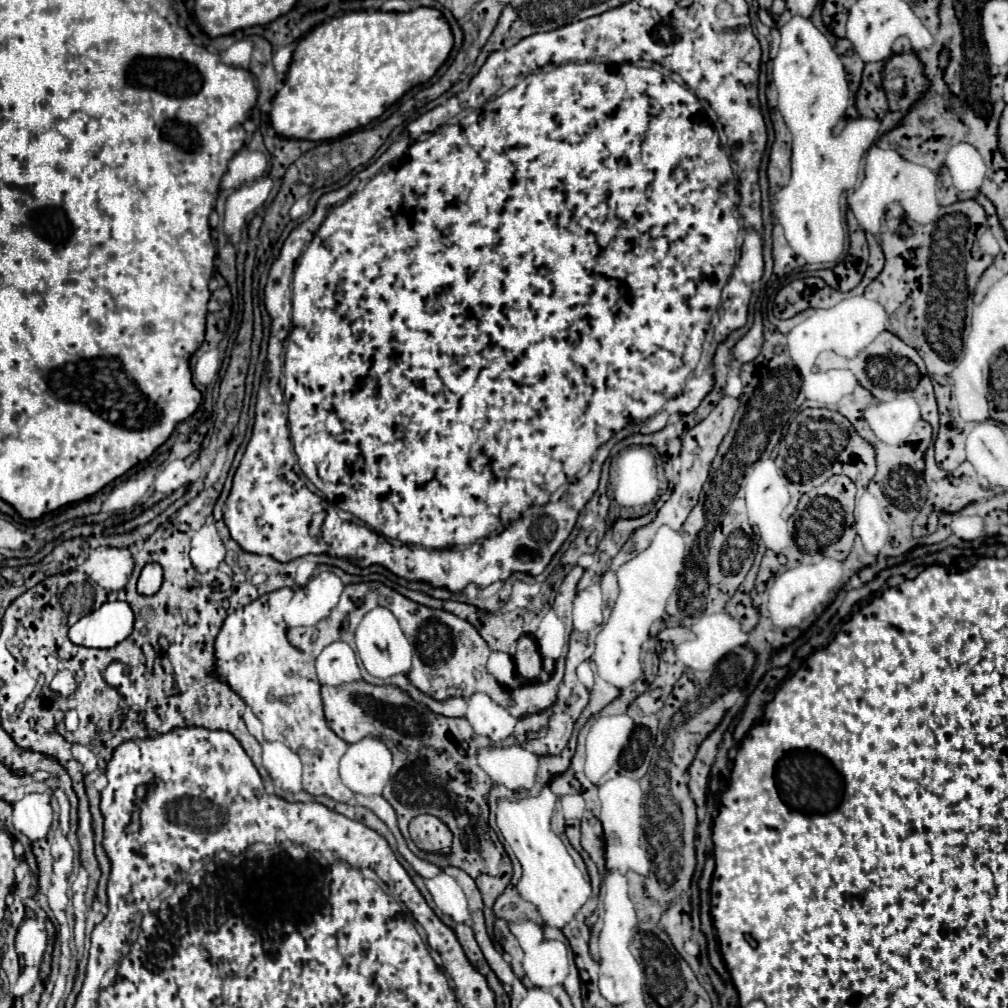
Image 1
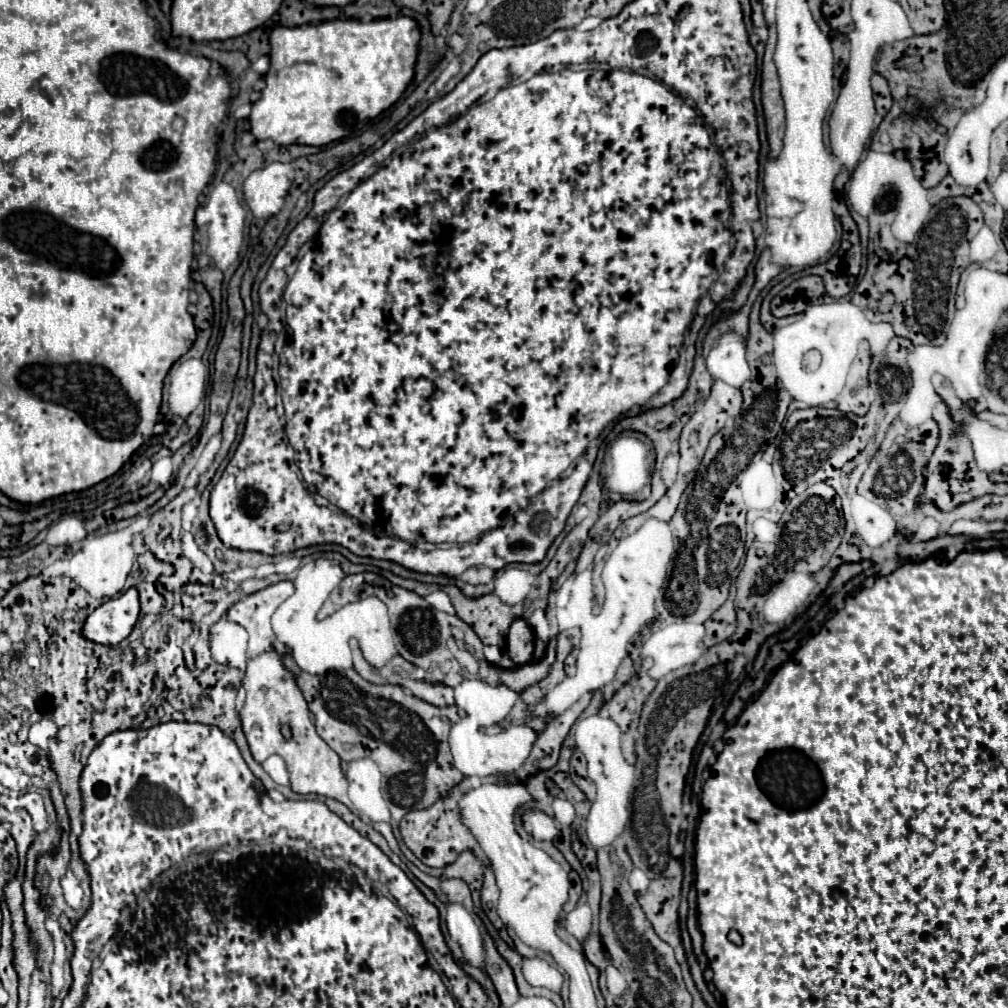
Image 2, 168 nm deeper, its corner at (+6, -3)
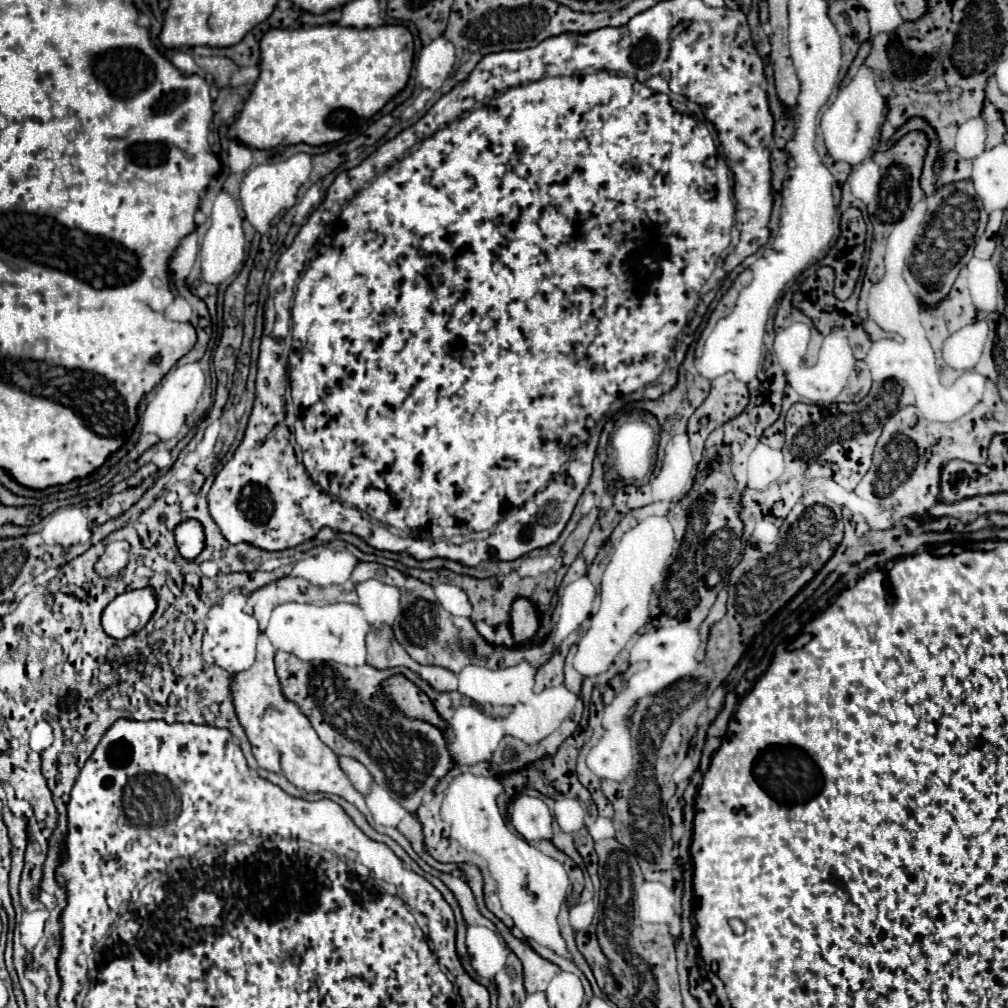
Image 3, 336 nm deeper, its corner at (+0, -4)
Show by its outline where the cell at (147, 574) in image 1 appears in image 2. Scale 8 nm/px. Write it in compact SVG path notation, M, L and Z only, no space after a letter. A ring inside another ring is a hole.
M132 587L126 593L100 605L84 625L84 637L100 645L118 645L134 629L140 613L138 591Z

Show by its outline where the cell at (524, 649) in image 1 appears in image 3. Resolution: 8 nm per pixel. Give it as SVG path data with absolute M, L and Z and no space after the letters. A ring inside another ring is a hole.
M516 600L510 616L510 630L516 646L528 644L540 628L538 612L530 600Z

